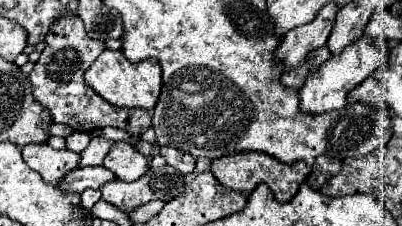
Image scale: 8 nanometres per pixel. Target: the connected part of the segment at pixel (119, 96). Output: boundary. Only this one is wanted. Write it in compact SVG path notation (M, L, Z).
M104 50L96 58L96 62L86 70L84 78L86 78L86 84L98 96L102 96L106 102L120 106L120 108L152 110L158 102L158 94L160 94L160 88L162 88L162 70L160 70L160 64L154 58L132 64L130 60L124 58L122 52L112 52L112 50Z

